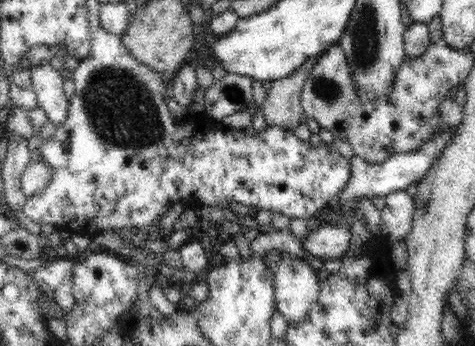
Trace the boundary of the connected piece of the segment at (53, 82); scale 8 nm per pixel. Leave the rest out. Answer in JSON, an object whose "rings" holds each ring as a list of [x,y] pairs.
{"rings":[[[46,61],[40,66],[34,66],[31,71],[31,89],[37,94],[37,106],[44,110],[47,120],[59,127],[68,116],[69,106],[61,70],[58,71]]]}

